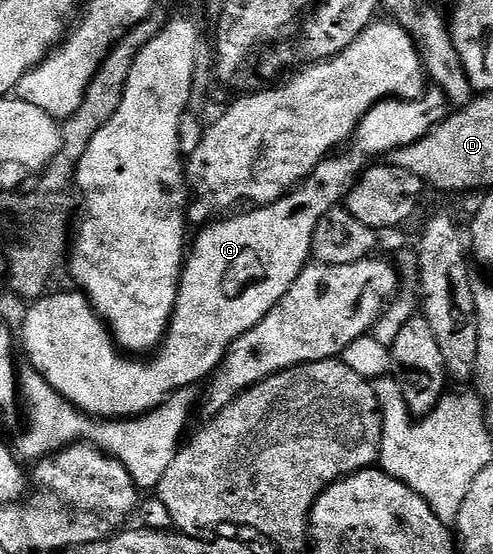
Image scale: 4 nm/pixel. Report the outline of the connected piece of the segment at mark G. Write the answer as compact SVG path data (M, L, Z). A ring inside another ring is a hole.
M433 87L427 88L425 94L416 101L391 99L376 103L366 112L364 119L360 119L358 130L348 148L342 151L347 153L339 152L321 161L301 185L279 197L271 205L238 211L233 215L211 220L205 227L199 228L198 238L195 241L193 238L182 266L182 282L178 284L174 314L166 328L166 336L153 355L145 359L123 355L105 321L91 307L85 293L51 292L33 302L25 310L20 322L20 345L21 348L22 345L26 348L29 366L40 371L40 375L48 379L50 386L60 395L64 395L64 399L68 399L68 403L72 403L74 408L95 419L141 417L142 414L151 413L153 409L160 407L178 389L198 385L202 380L205 382L230 350L230 344L240 339L240 335L252 331L252 327L256 327L256 323L260 323L260 319L264 319L264 315L268 315L268 311L272 311L272 307L276 307L276 303L280 303L280 299L288 295L288 287L296 283L296 279L311 260L310 248L320 219L324 219L328 211L343 204L347 190L361 177L362 170L371 164L372 159L385 158L400 147L408 147L424 139L424 135L428 135L432 127L450 116L451 112L452 106L444 91Z

